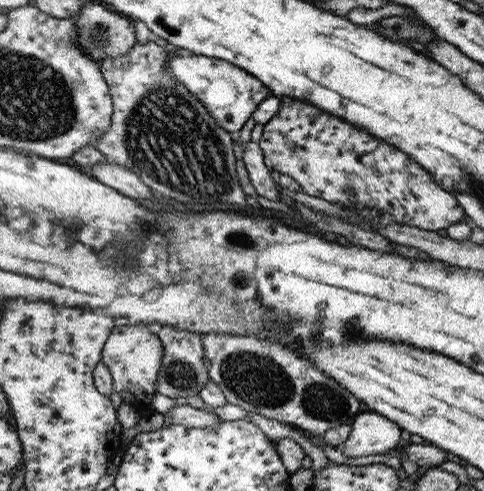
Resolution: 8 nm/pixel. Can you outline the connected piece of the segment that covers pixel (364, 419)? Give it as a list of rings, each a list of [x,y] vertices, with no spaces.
[[[371,410],[357,413],[350,428],[347,439],[338,447],[347,458],[383,454],[402,440],[395,423]]]

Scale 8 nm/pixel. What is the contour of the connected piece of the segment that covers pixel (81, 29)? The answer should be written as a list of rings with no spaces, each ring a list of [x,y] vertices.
[[[81,6],[73,22],[81,51],[97,61],[97,68],[103,57],[123,55],[136,41],[133,20],[113,12],[107,6]]]

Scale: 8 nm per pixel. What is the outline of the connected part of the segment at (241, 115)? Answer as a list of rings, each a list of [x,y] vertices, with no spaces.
[[[191,55],[171,56],[166,63],[166,70],[171,77],[181,84],[207,109],[213,120],[232,135],[251,117],[255,107],[267,96],[269,90],[251,74],[229,64],[225,60],[211,59],[207,56]]]

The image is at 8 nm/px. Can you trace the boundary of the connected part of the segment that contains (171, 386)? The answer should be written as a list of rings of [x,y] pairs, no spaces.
[[[163,326],[156,335],[163,347],[161,369],[157,372],[155,380],[156,392],[173,399],[179,398],[179,396],[185,398],[197,395],[209,380],[207,370],[203,366],[204,354],[199,336],[191,334],[191,332],[179,332],[179,330],[173,330],[167,326]]]

